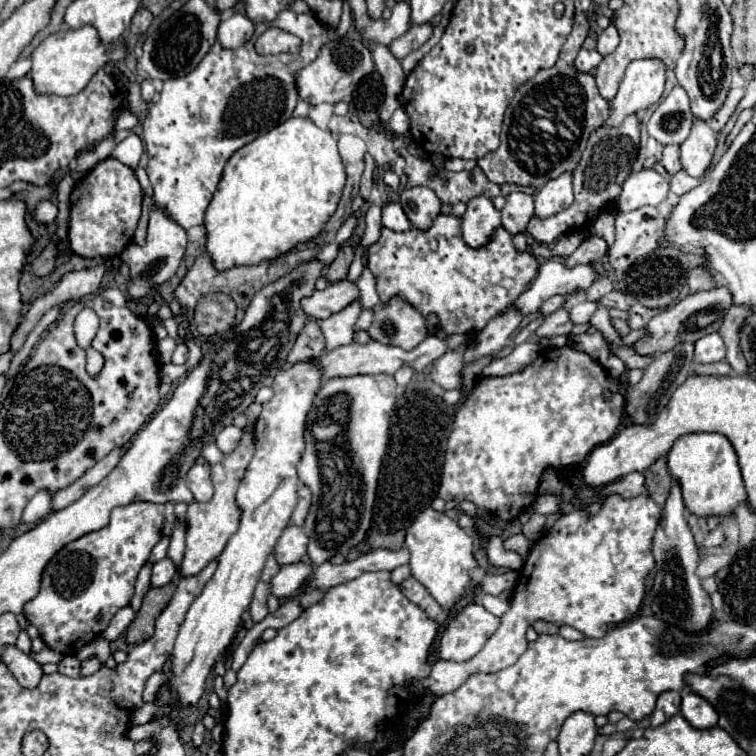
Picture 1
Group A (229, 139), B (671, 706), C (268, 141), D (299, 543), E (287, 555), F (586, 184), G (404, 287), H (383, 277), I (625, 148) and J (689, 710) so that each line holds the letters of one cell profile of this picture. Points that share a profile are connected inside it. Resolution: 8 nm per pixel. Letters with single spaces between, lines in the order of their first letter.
A
B
C
D E
F I
G H
J

